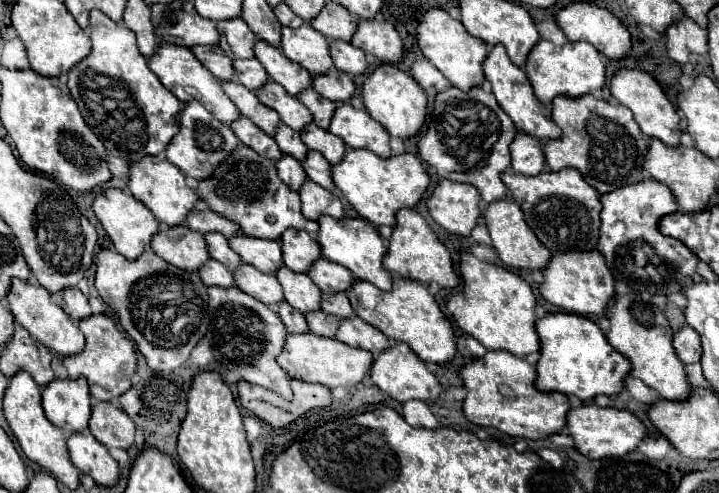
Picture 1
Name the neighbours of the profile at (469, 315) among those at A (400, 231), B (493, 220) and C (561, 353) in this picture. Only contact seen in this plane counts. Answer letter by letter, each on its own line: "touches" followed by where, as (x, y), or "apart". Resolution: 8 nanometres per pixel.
A: touches (459, 277)
B: touches (507, 267)
C: touches (538, 335)

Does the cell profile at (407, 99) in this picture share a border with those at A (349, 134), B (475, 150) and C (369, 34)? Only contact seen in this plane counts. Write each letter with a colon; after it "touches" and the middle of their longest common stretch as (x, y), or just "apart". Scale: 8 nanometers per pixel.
A: touches (378, 122)
B: touches (424, 125)
C: touches (387, 62)

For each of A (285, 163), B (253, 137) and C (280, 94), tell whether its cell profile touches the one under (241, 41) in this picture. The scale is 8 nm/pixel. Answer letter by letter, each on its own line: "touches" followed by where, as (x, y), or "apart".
A: apart
B: apart
C: apart

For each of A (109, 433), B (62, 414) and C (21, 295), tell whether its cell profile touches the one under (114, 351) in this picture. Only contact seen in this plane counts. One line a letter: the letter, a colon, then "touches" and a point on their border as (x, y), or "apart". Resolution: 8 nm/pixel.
A: touches (105, 401)
B: touches (87, 385)
C: touches (84, 344)

